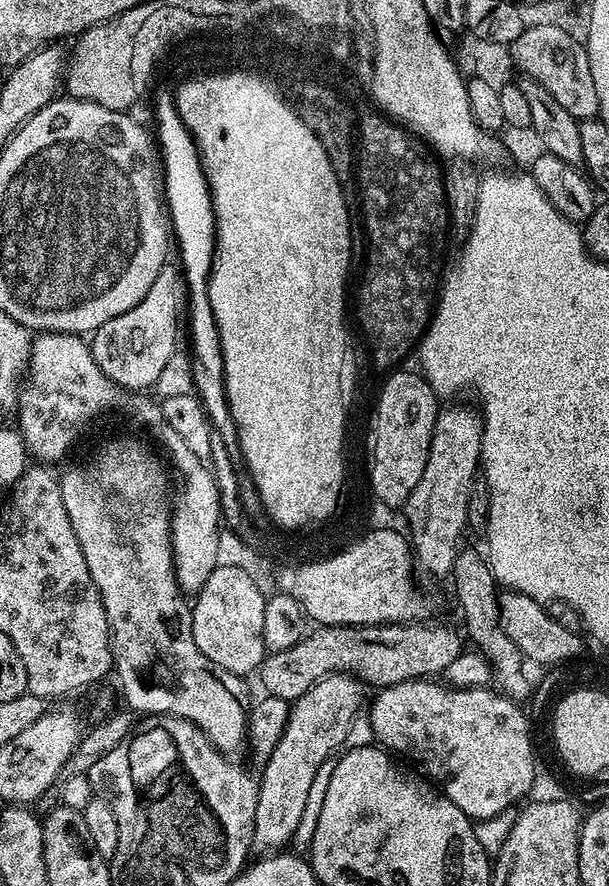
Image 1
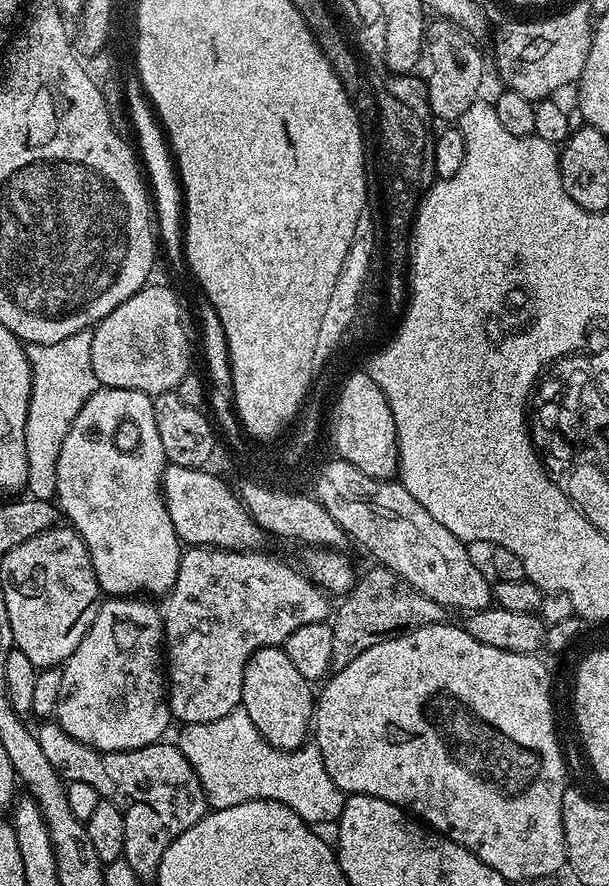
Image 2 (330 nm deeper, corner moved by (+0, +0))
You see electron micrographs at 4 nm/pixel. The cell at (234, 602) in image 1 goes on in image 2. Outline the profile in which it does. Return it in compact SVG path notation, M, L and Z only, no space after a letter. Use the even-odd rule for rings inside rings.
M283 647L260 648L246 662L246 674L242 678L241 705L250 714L250 722L258 726L262 738L283 752L299 748L309 739L314 724L314 688L302 674L298 674L294 662L286 658Z

